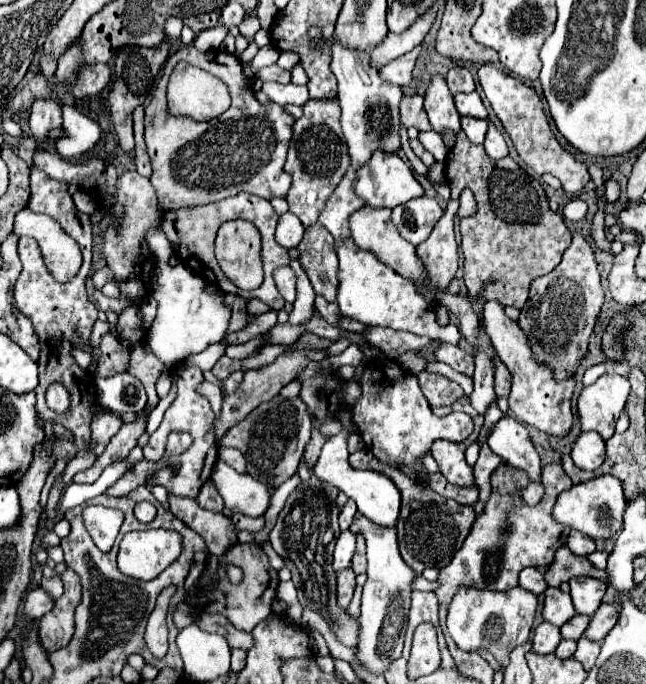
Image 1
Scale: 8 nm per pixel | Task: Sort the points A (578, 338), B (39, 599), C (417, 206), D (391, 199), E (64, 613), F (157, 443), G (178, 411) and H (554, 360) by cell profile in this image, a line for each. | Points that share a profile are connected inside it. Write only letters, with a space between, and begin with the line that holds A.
A H
B
C
D
E
F G

